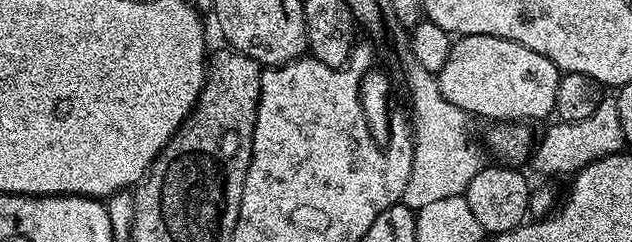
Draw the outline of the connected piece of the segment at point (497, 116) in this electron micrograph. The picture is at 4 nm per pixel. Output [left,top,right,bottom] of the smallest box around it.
[435,34,563,122]

